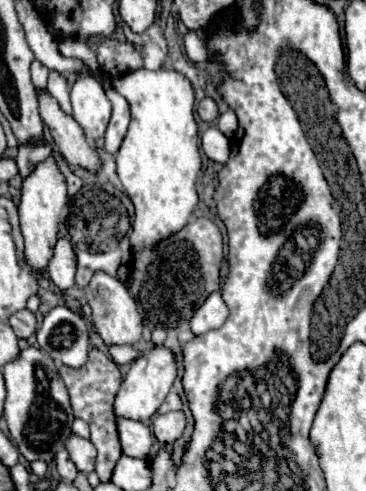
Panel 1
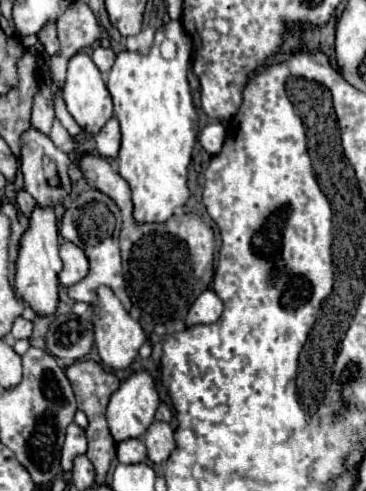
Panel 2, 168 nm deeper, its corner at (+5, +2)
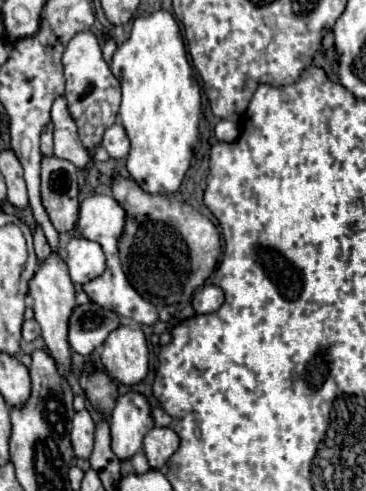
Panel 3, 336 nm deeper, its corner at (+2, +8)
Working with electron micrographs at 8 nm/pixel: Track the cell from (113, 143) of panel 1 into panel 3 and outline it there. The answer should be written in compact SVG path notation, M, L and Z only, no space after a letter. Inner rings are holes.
M112 124L104 136L102 136L102 146L108 150L110 158L126 158L128 150L130 150L130 142L126 136L126 130L122 128L122 124Z

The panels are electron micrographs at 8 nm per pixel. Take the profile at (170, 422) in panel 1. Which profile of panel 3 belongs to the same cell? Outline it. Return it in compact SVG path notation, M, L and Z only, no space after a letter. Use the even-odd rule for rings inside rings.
M154 426L146 436L144 436L144 452L148 456L150 468L162 468L168 458L178 450L180 438L172 428L160 428Z

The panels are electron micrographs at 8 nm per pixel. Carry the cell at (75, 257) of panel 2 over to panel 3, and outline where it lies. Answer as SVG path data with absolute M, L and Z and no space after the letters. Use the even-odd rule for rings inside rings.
M72 238L66 246L66 264L70 268L70 278L74 284L86 284L100 276L106 268L104 252L98 242L86 238Z

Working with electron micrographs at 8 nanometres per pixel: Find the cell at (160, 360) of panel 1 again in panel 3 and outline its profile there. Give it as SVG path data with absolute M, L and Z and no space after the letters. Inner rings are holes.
M126 392L116 400L116 408L110 416L110 432L112 432L112 450L120 460L126 460L142 450L142 440L150 428L154 428L154 418L150 414L150 402L140 392Z

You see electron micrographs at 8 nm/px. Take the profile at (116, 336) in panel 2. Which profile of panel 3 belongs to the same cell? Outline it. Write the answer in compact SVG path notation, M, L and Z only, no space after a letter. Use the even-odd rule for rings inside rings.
M118 326L102 344L102 364L106 372L124 384L138 384L148 372L148 346L144 332L132 326Z

